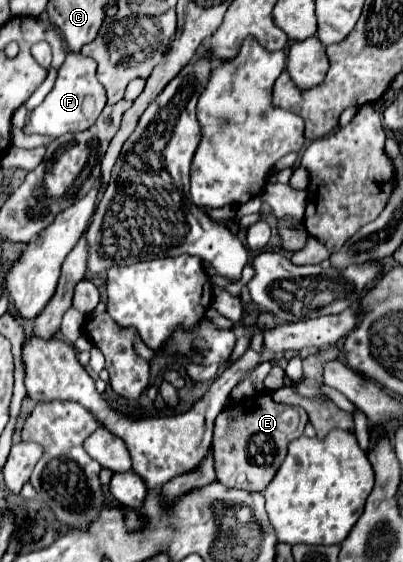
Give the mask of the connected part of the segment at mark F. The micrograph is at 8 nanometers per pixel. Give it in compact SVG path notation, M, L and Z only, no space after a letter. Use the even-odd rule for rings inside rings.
M67 53L65 63L57 69L53 89L43 99L43 103L31 113L31 119L25 127L25 131L59 137L59 135L65 135L65 133L77 133L77 131L89 129L107 103L105 89L97 81L95 69L97 69L97 63L91 57L85 57L81 53L79 55Z

